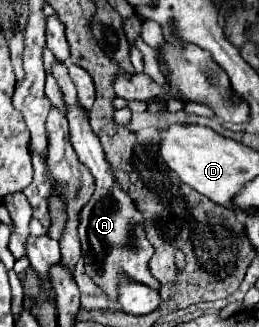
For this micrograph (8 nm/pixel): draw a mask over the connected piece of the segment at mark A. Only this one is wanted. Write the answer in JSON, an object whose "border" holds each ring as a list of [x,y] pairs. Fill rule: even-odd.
{"border":[[[53,62],[53,76],[63,92],[63,102],[67,108],[67,120],[69,120],[69,132],[71,132],[71,146],[73,146],[75,154],[79,156],[79,162],[85,164],[95,178],[95,192],[93,192],[91,200],[83,206],[81,224],[79,224],[85,272],[107,294],[109,300],[119,300],[119,294],[117,294],[119,276],[127,276],[139,284],[159,290],[161,288],[159,282],[149,272],[149,260],[153,256],[153,246],[145,238],[143,218],[139,216],[135,204],[131,204],[131,198],[127,196],[127,192],[123,192],[123,188],[119,188],[119,184],[115,184],[115,176],[111,176],[111,168],[103,156],[101,142],[93,134],[93,130],[89,126],[89,118],[79,106],[77,90],[67,74],[67,66]]]}

